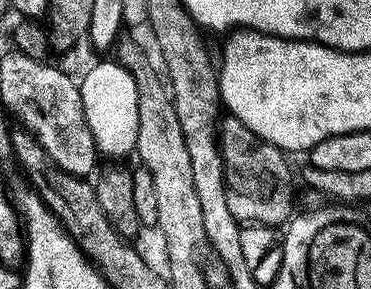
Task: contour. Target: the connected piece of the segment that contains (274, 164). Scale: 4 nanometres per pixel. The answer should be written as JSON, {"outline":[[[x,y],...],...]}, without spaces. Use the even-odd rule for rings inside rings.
{"outline":[[[233,115],[218,118],[218,150],[222,153],[228,211],[232,211],[239,223],[281,226],[291,216],[287,154],[276,146],[269,145],[265,139],[254,134],[239,117]]]}

